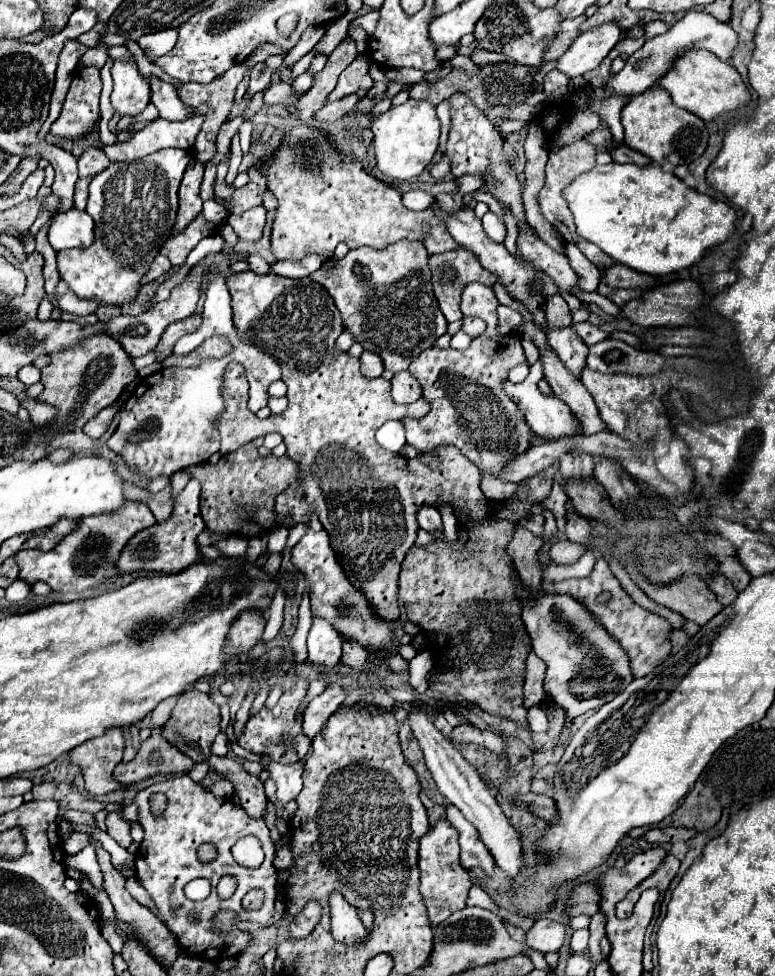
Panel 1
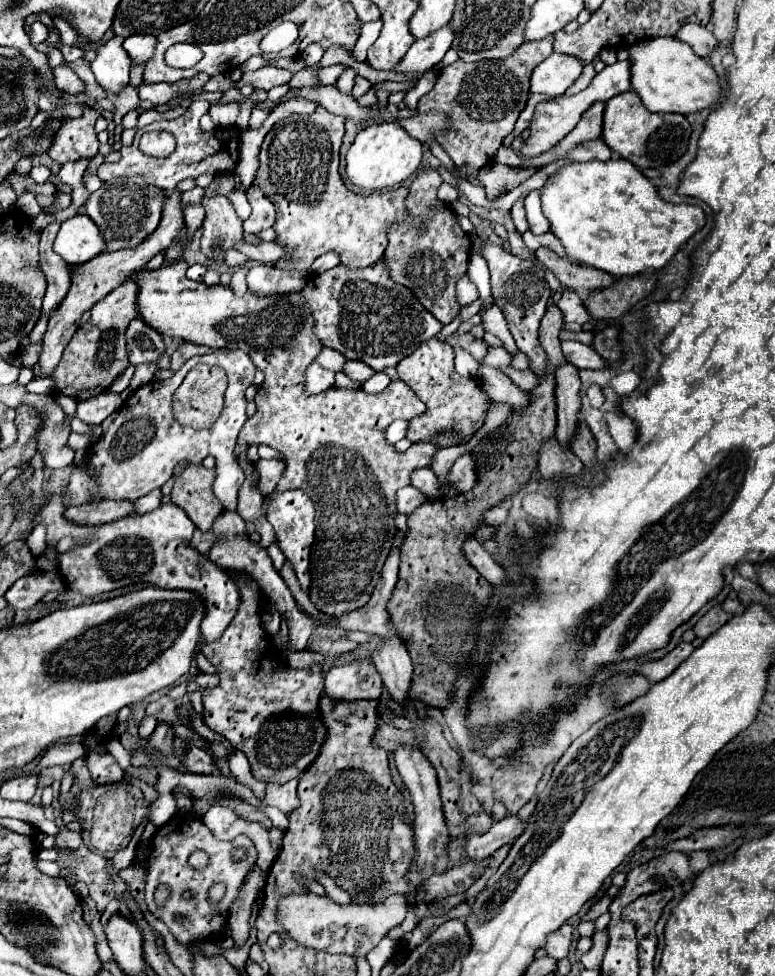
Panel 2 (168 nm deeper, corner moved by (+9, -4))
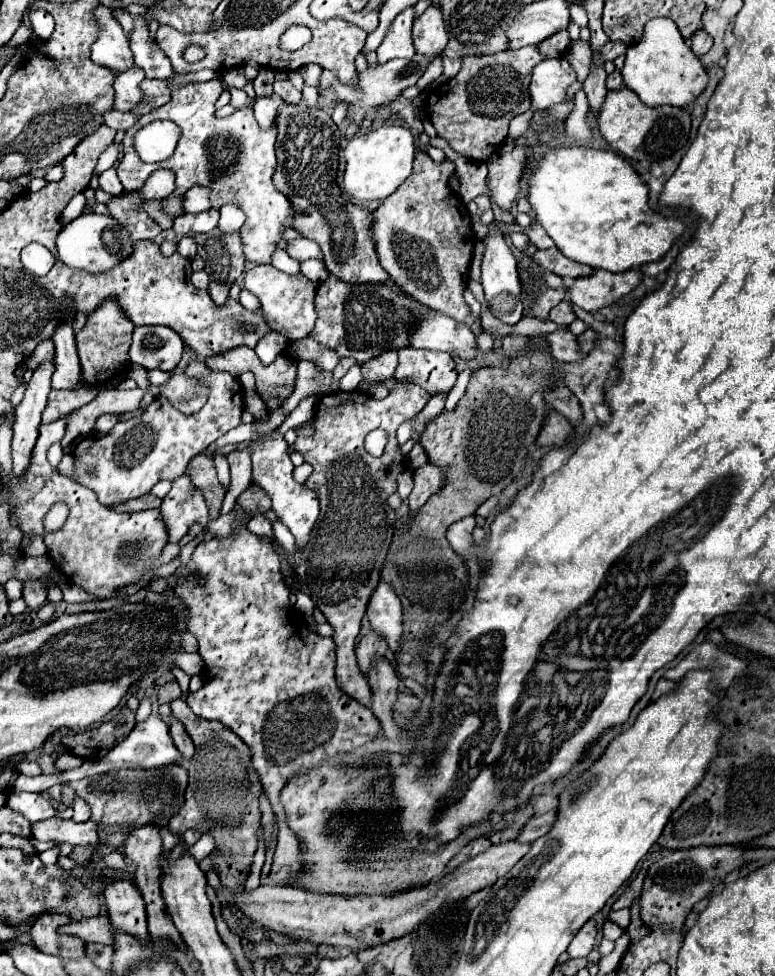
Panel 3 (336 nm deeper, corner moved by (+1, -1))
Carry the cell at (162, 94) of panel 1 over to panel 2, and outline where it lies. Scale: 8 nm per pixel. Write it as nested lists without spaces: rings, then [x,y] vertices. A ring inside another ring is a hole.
[[[136,34],[136,36],[128,36],[124,40],[124,50],[128,52],[128,56],[136,62],[136,64],[146,64],[156,50],[156,38],[148,36],[148,34]]]

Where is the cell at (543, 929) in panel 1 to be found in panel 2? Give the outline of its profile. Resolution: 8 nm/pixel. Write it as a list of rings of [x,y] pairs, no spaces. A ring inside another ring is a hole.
[[[564,924],[556,932],[552,932],[552,936],[548,936],[544,950],[548,952],[548,956],[560,960],[560,958],[566,958],[570,944],[572,944],[572,926]]]

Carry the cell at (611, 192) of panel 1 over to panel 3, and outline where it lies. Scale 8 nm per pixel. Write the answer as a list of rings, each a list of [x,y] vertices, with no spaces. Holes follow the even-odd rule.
[[[578,145],[546,149],[536,167],[530,169],[526,199],[536,215],[536,223],[544,227],[560,253],[572,261],[590,265],[592,269],[622,273],[650,261],[658,261],[668,253],[674,239],[684,231],[684,223],[680,219],[650,211],[646,183],[630,167],[630,163],[614,151]]]

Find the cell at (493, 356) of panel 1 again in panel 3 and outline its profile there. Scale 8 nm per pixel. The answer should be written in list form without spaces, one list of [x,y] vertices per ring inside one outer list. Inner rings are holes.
[[[404,347],[398,351],[398,367],[394,379],[420,385],[430,395],[448,393],[456,383],[456,365],[448,353],[420,351]]]

